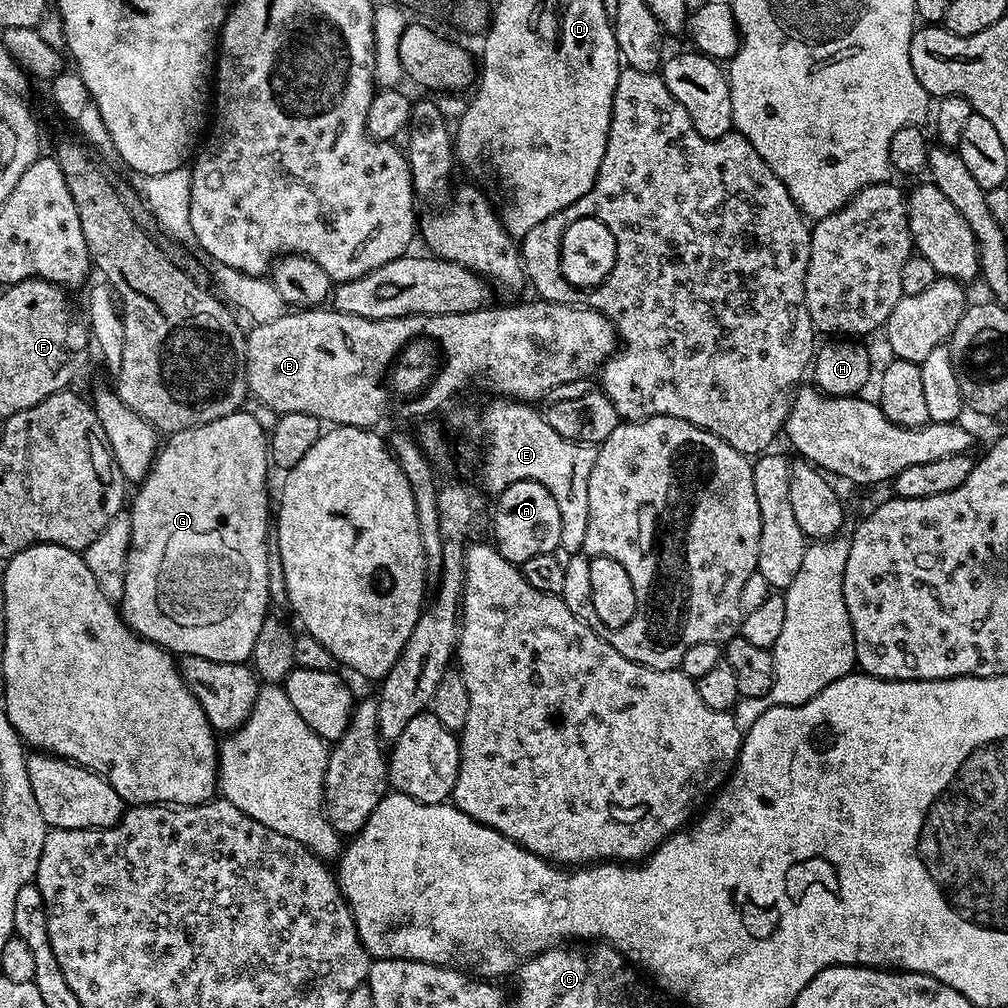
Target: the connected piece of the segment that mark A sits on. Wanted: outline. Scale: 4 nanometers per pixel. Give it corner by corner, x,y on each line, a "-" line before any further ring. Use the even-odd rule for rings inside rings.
519,480
499,493
495,500
496,517
492,520
492,532
496,535
494,547
511,564
523,566
526,558
534,558
534,554
555,553
560,548
562,514
546,486
533,480

